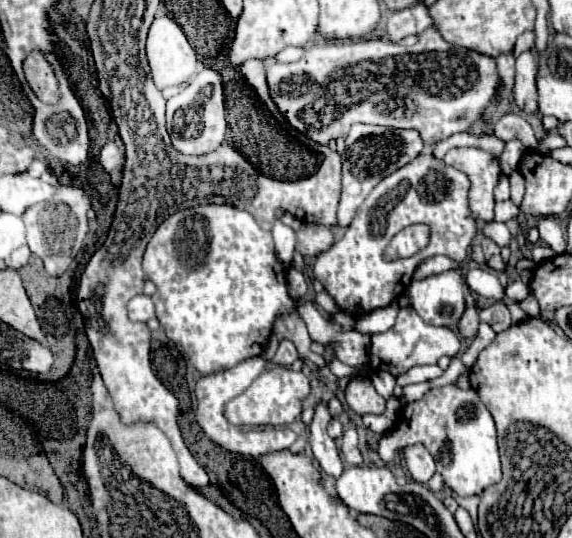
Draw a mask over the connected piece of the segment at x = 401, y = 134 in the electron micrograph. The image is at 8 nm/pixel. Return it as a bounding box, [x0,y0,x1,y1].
[337,124,423,228]

